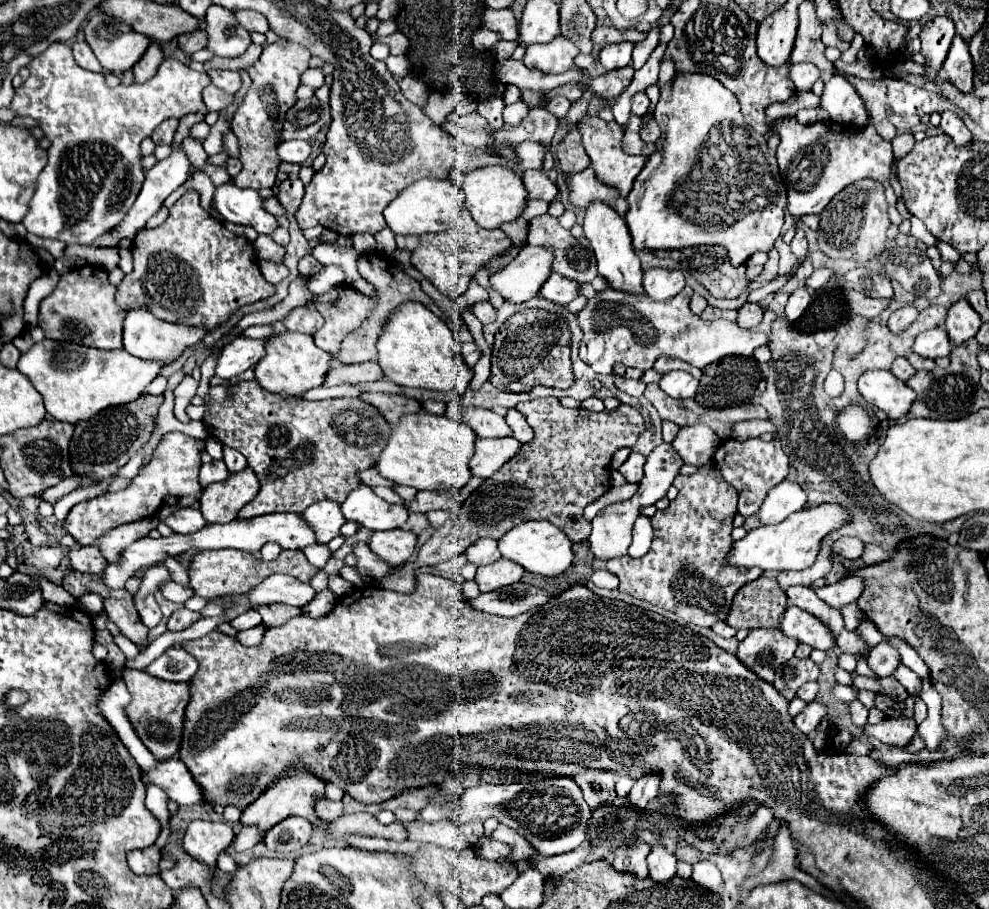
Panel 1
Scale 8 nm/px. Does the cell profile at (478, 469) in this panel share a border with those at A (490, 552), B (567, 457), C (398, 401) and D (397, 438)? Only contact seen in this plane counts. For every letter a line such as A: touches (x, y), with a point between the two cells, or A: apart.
A: apart
B: touches (504, 463)
C: apart
D: touches (470, 457)

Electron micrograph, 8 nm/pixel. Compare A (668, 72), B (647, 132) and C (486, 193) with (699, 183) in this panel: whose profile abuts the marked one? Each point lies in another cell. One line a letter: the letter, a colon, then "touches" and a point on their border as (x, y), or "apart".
A: touches (670, 83)
B: touches (659, 127)
C: apart

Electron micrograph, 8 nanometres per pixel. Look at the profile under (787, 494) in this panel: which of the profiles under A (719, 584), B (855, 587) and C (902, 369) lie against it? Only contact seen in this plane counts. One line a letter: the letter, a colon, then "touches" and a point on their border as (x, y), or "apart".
A: apart
B: apart
C: apart

